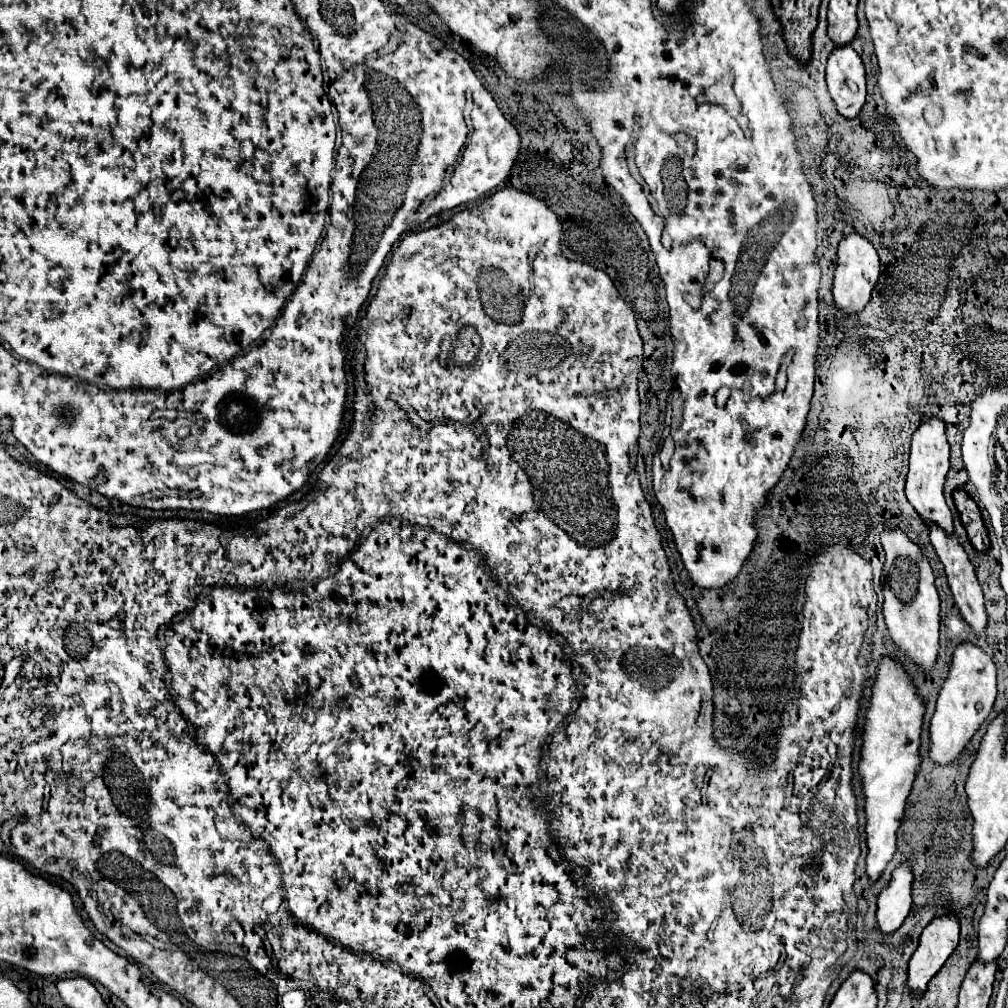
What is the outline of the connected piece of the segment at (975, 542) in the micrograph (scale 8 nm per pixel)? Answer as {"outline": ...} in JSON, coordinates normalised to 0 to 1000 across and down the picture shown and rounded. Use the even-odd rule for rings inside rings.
{"outline":[[[946,486],[946,500],[948,500],[948,506],[952,508],[952,514],[954,514],[954,522],[958,524],[960,528],[960,534],[964,538],[964,542],[970,546],[970,548],[978,548],[982,544],[982,534],[980,534],[980,526],[974,518],[974,510],[972,510],[972,504],[970,500],[954,486]]]}

